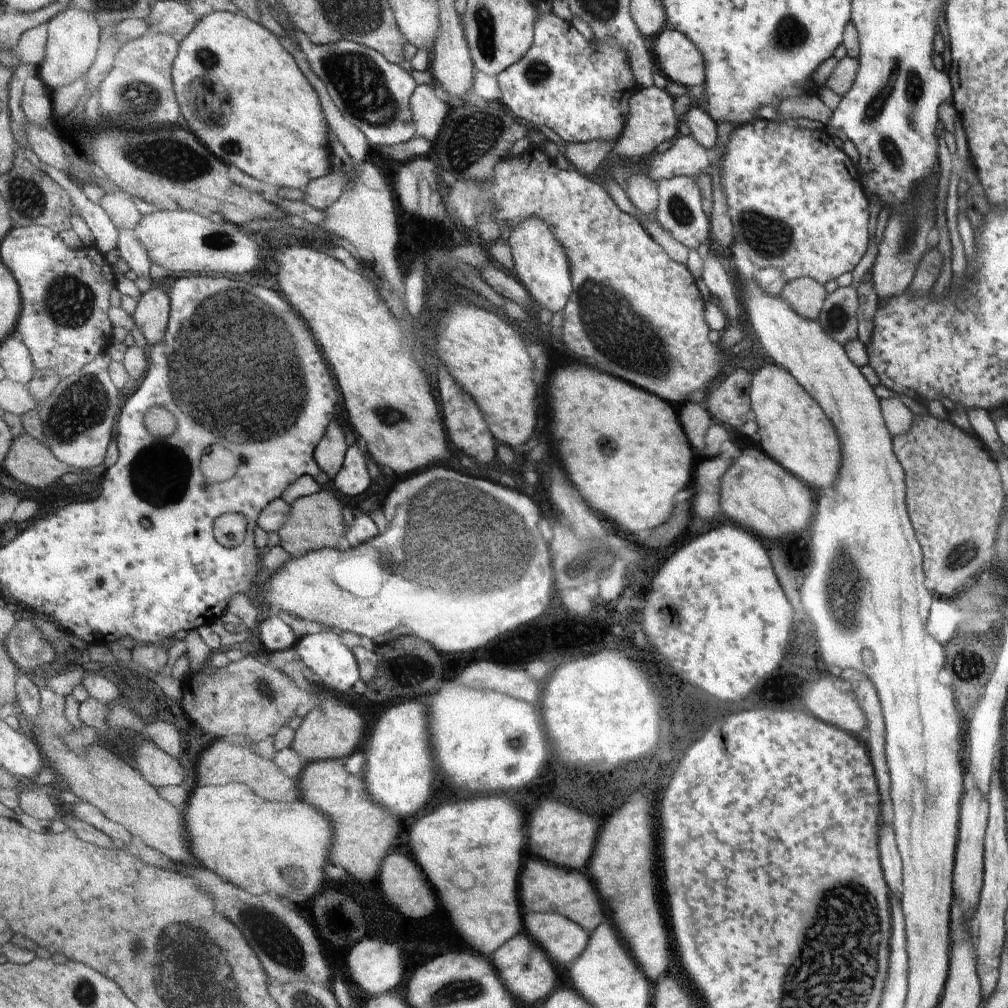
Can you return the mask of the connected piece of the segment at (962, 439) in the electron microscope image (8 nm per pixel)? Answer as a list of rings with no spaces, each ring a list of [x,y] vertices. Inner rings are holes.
[[[913,414],[912,426],[908,432],[904,434],[891,436],[892,444],[896,458],[899,460],[902,468],[905,472],[905,503],[908,511],[909,519],[914,527],[916,538],[920,543],[923,556],[923,569],[926,575],[926,580],[930,584],[930,580],[934,582],[934,588],[940,596],[952,596],[958,592],[960,585],[966,586],[970,578],[974,578],[981,573],[985,573],[990,565],[992,565],[997,559],[996,552],[996,537],[1001,520],[1004,516],[1004,510],[1006,506],[1006,496],[1004,494],[1004,488],[1002,488],[1002,478],[1000,478],[1000,472],[998,472],[998,466],[994,462],[994,458],[985,452],[986,447],[982,440],[975,436],[970,436],[968,432],[964,432],[958,428],[954,423],[948,419],[942,420],[934,417],[932,414]]]

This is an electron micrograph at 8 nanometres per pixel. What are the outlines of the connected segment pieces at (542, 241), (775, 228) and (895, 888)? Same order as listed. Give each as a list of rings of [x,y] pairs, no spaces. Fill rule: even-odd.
[[[536,215],[524,220],[514,232],[511,244],[516,261],[515,277],[528,288],[532,298],[536,300],[540,310],[547,309],[553,314],[565,310],[572,300],[574,285],[568,264],[568,254],[564,254],[564,246],[554,234],[554,228],[547,220]]]
[[[756,119],[750,124],[745,124],[735,127],[728,144],[726,144],[726,154],[720,160],[720,184],[726,196],[726,214],[732,221],[732,234],[734,242],[738,242],[748,259],[754,264],[756,269],[776,268],[780,270],[782,278],[786,282],[792,282],[797,278],[815,278],[816,282],[820,282],[822,286],[828,284],[830,280],[836,280],[840,274],[844,272],[852,272],[862,257],[864,256],[868,244],[868,198],[862,190],[862,176],[856,168],[856,164],[852,159],[844,153],[844,151],[836,146],[835,136],[829,131],[822,132],[803,129],[792,128],[787,124],[780,122],[772,122],[764,119]]]
[[[882,824],[880,826],[878,850],[882,874],[889,888],[889,895],[900,902],[902,898],[902,859],[897,849],[893,825]]]

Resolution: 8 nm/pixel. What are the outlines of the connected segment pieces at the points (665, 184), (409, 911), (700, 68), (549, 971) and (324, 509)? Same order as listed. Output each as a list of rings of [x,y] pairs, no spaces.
[[[682,175],[675,176],[670,180],[661,180],[659,190],[661,199],[656,218],[662,223],[662,226],[690,250],[697,250],[701,244],[708,242],[703,211],[704,188],[699,188],[694,177]]]
[[[413,852],[410,854],[396,854],[388,856],[384,868],[382,868],[382,888],[386,890],[386,894],[398,904],[398,908],[414,920],[420,918],[428,918],[432,914],[436,914],[440,910],[440,900],[438,900],[438,892],[434,888],[434,884],[430,882],[428,874],[418,864],[416,856]]]
[[[676,29],[664,31],[652,41],[652,49],[669,80],[687,90],[704,85],[704,57],[689,36]]]
[[[521,932],[505,944],[500,952],[496,952],[494,960],[500,972],[504,972],[504,980],[508,980],[508,988],[512,988],[512,994],[516,994],[520,1000],[534,1004],[551,998],[558,982],[558,972],[552,962],[553,958],[532,936]]]
[[[323,488],[322,491],[314,495],[300,497],[292,504],[290,518],[288,522],[279,530],[281,545],[290,552],[291,555],[306,556],[308,552],[322,550],[324,548],[336,548],[340,538],[346,536],[348,526],[344,520],[344,506],[334,494],[334,488]]]

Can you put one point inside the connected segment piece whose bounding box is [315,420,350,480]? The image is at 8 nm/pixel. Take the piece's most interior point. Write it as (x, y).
(331, 454)

